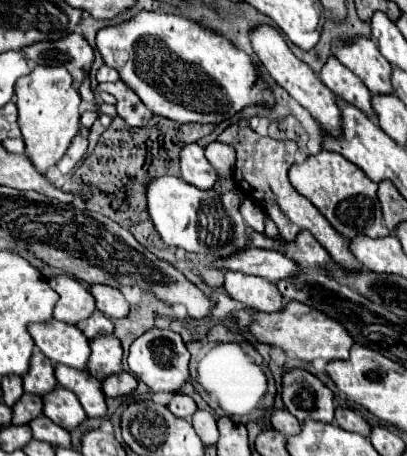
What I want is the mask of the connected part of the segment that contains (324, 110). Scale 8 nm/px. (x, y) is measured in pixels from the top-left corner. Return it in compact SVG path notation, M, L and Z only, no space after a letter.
M261 23L261 25L255 25L251 31L249 31L249 39L251 39L251 45L253 45L253 51L255 55L259 57L259 61L265 65L265 69L269 71L269 75L295 99L299 101L299 105L303 105L329 133L335 133L339 135L339 127L341 127L341 111L337 109L335 105L335 95L331 93L331 89L327 89L321 79L311 71L311 67L303 61L299 61L291 49L287 47L283 35L267 25L267 23Z

